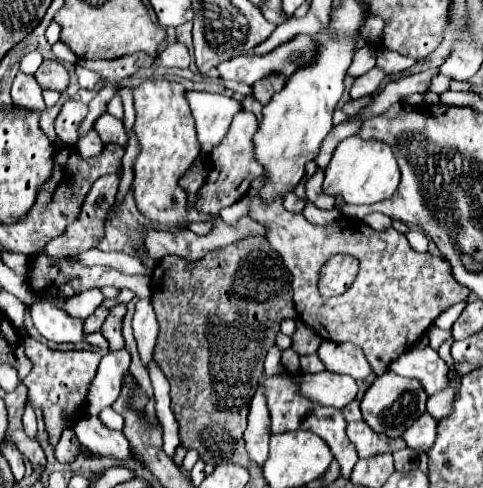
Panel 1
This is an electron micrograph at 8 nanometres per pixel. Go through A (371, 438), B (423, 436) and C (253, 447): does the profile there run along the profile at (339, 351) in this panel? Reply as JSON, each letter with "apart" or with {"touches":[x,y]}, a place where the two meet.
{"A":"apart","B":"apart","C":"apart"}

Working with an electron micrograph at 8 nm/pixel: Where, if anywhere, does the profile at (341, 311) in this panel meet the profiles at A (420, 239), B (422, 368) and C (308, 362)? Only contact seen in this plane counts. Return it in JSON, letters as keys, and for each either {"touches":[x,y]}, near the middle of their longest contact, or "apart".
{"A":{"touches":[412,246]},"B":{"touches":[401,355]},"C":"apart"}

